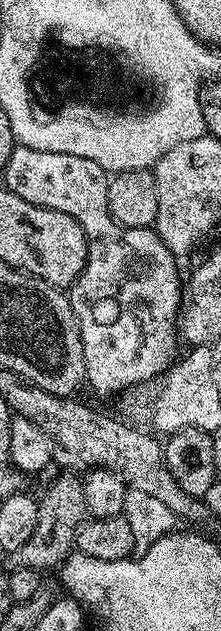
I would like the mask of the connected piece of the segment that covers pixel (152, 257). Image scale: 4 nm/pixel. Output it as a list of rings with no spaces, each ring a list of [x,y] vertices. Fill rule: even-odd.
[[[18,145],[16,149],[16,165],[18,161],[18,185],[16,184],[16,192],[20,195],[20,199],[24,199],[33,205],[39,205],[45,209],[59,209],[68,215],[72,215],[72,219],[76,219],[80,223],[80,227],[84,227],[84,235],[87,239],[86,247],[86,266],[82,268],[82,274],[74,280],[73,285],[69,286],[68,296],[70,298],[70,306],[76,315],[76,319],[80,323],[80,335],[84,339],[84,363],[86,364],[86,385],[94,388],[102,397],[110,397],[113,393],[122,393],[133,390],[135,387],[153,382],[162,376],[176,360],[178,345],[180,346],[180,337],[176,332],[178,328],[178,315],[184,300],[184,277],[178,274],[179,258],[170,250],[162,240],[158,238],[153,228],[137,229],[136,227],[128,227],[122,225],[115,219],[110,211],[110,196],[108,195],[107,170],[100,167],[100,163],[92,163],[92,159],[84,159],[80,155],[64,155],[63,153],[53,153],[52,151],[36,151],[27,145]]]

